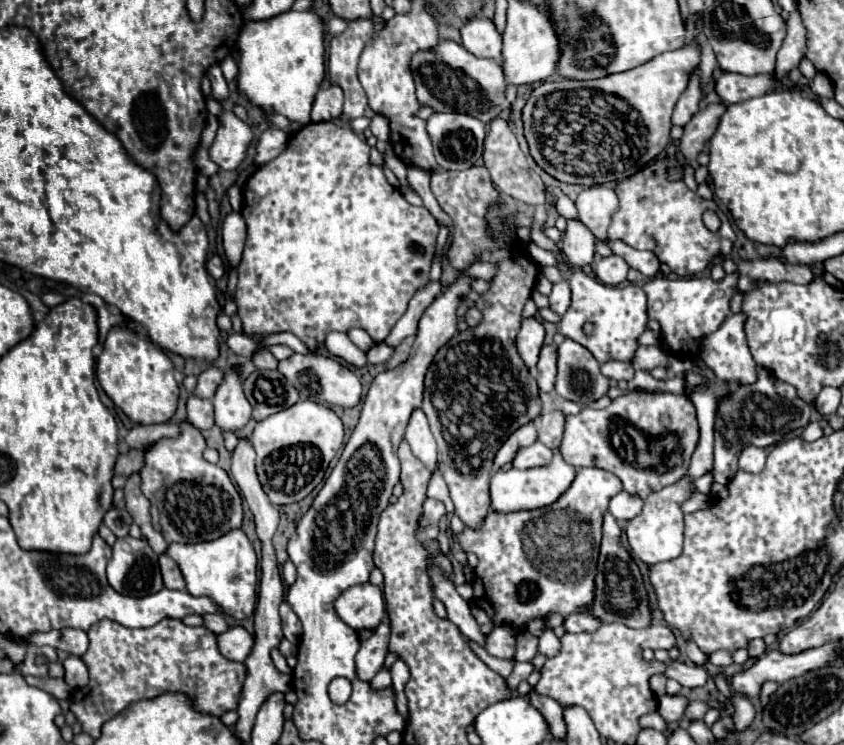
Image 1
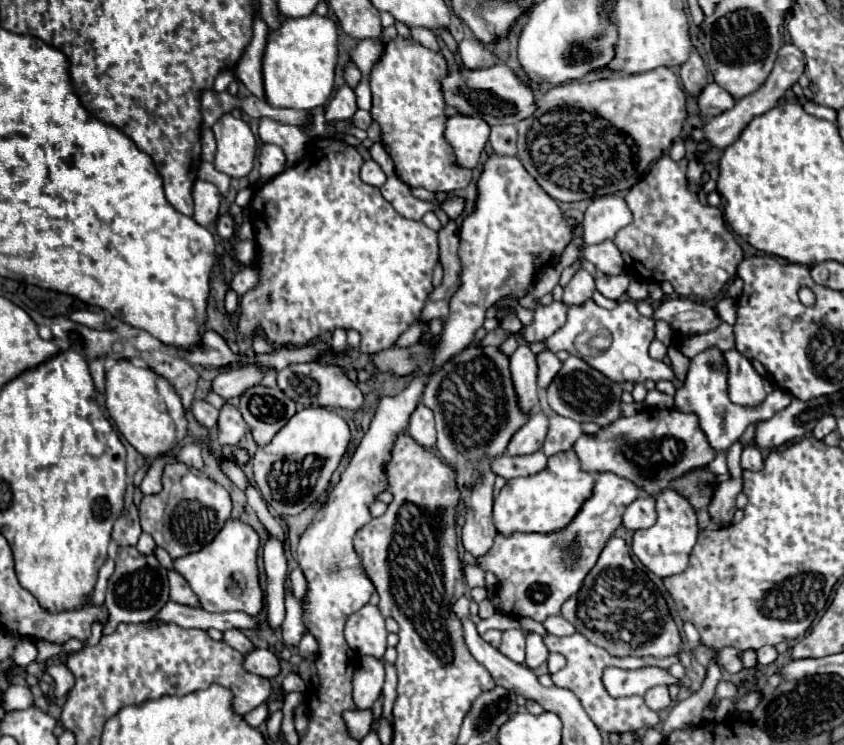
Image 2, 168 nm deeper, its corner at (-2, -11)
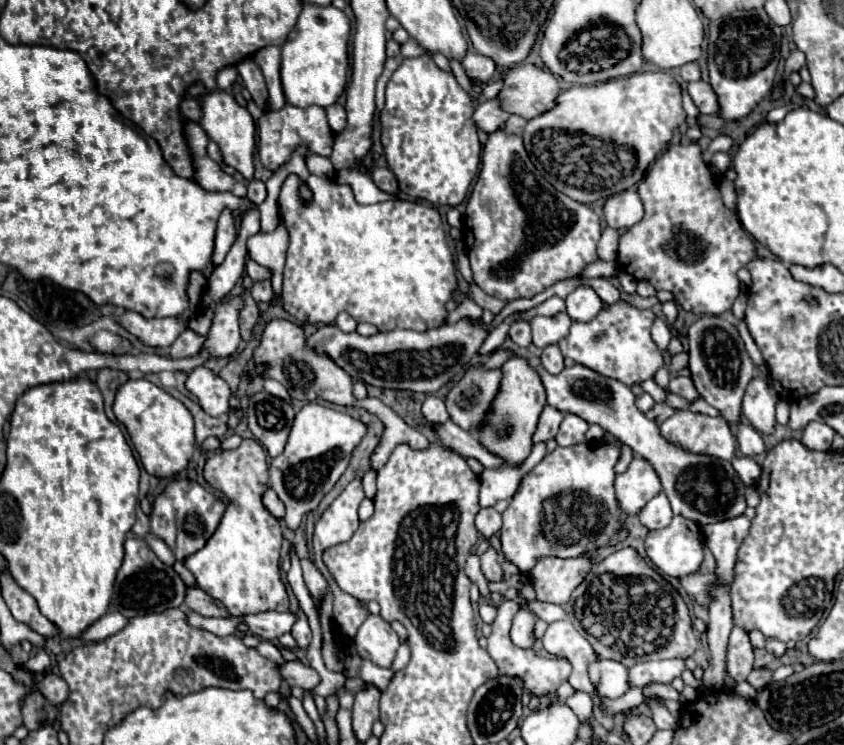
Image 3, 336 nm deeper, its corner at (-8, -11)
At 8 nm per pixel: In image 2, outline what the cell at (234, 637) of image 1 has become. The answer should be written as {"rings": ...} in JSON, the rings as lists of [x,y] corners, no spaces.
{"rings":[[[254,648],[252,652],[244,654],[242,666],[246,672],[264,678],[274,678],[280,672],[278,656],[272,650],[260,650],[260,648]]]}

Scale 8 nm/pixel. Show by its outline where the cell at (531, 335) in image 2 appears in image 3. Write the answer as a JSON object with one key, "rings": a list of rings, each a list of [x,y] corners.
{"rings":[[[560,312],[556,316],[544,318],[544,316],[536,316],[530,326],[532,326],[532,336],[534,336],[534,344],[544,348],[550,344],[556,344],[558,340],[566,338],[566,332],[570,330],[570,316],[566,312]]]}

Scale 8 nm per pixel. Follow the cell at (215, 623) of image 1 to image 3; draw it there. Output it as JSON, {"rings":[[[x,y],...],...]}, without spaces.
{"rings":[[[262,640],[260,642],[260,646],[258,646],[258,652],[264,656],[264,658],[268,658],[268,660],[272,660],[274,664],[278,664],[278,666],[282,666],[286,660],[282,658],[282,654],[280,654],[280,650],[272,644],[272,642],[268,642],[268,640]]]}

